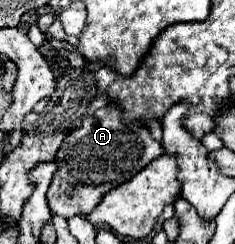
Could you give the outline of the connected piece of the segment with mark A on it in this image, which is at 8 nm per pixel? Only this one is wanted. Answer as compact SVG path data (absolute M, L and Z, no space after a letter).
M109 104L83 120L83 124L63 140L55 158L57 172L47 190L49 208L53 214L63 218L75 214L87 216L93 212L93 208L97 208L97 202L101 202L105 192L117 184L123 184L141 168L145 168L145 164L163 154L161 144L151 136L151 130L145 124L135 120L123 122L121 116L121 108Z

